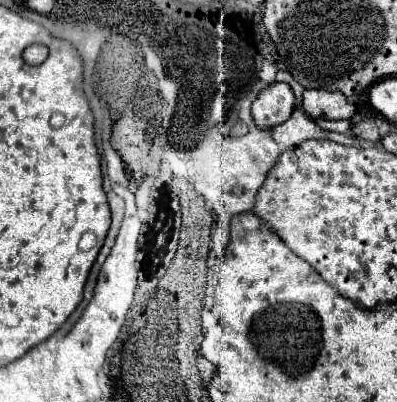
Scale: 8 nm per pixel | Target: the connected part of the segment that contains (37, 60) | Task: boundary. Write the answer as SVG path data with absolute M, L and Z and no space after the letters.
M34 44L34 46L28 46L22 56L24 56L24 62L28 62L28 64L42 64L48 56L48 48Z

